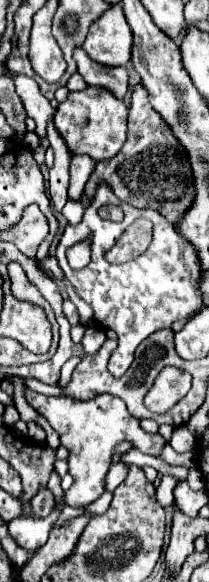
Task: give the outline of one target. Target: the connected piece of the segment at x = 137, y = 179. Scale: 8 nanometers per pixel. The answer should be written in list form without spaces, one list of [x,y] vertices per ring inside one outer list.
[[[136,85],[130,97],[130,115],[128,115],[128,139],[120,153],[110,161],[100,161],[84,187],[84,197],[92,201],[98,181],[108,181],[114,193],[128,205],[134,207],[152,207],[160,211],[172,225],[180,223],[182,213],[192,207],[192,169],[188,165],[188,153],[180,141],[176,141],[168,123],[152,109],[144,85]]]

